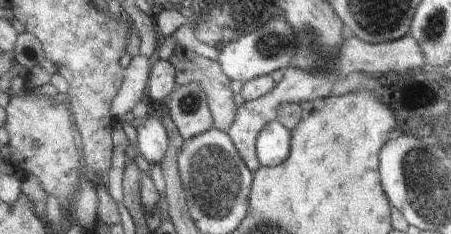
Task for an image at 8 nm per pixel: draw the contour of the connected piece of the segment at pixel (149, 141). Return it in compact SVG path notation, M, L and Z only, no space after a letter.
M158 107L151 108L147 121L137 130L138 148L141 155L150 163L160 163L168 148L168 135Z

